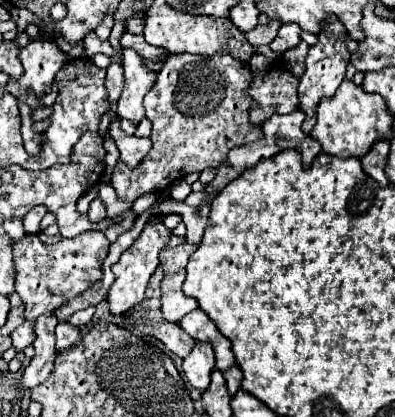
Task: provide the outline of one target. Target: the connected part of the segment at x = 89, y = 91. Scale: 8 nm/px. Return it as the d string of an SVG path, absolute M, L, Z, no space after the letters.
M75 58L59 74L55 76L55 82L59 86L59 96L53 104L53 112L47 118L49 128L43 132L43 146L41 146L41 162L47 164L47 168L55 164L67 164L71 156L71 148L79 140L79 134L87 130L97 130L99 118L107 112L107 92L105 92L105 70L97 68L91 58Z

